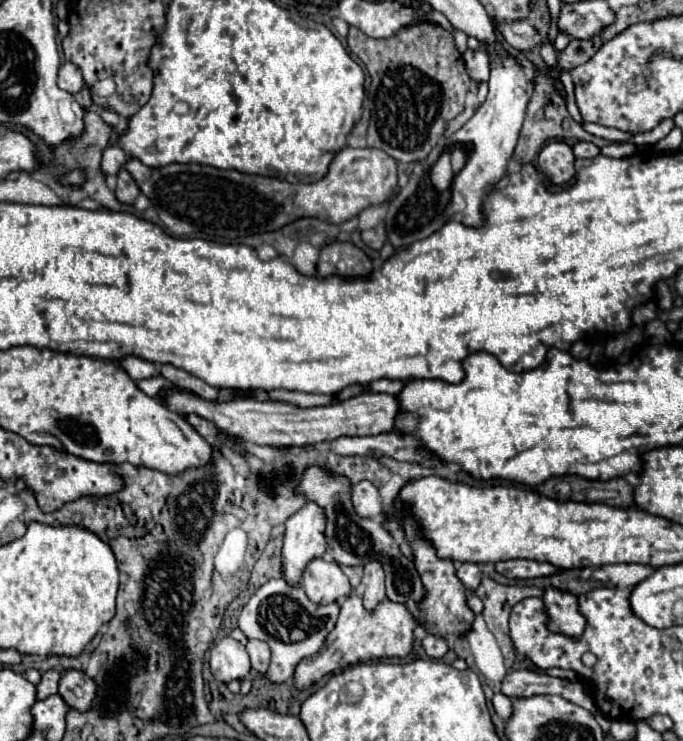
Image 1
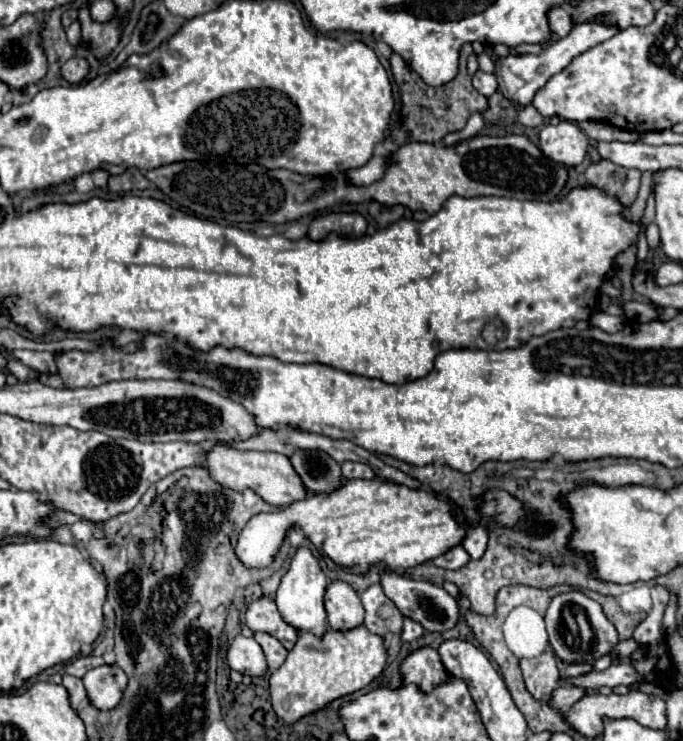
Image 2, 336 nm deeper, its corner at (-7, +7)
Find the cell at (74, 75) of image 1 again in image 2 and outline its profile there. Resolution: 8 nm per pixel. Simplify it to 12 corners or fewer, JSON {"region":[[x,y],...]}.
{"region":[[79,56],[61,66],[61,76],[79,84],[89,72],[89,64]]}

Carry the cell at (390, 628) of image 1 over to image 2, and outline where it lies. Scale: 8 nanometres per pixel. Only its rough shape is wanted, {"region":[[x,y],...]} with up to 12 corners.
{"region":[[365,626],[301,632],[269,678],[293,724],[383,672]]}

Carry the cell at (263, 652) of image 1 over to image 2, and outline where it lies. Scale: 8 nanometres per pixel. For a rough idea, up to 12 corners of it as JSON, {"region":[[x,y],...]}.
{"region":[[255,632],[265,652],[267,666],[275,672],[287,658],[277,638]]}

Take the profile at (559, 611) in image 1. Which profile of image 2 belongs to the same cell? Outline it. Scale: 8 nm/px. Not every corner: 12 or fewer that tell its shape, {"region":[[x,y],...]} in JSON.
{"region":[[579,590],[545,612],[551,648],[593,664],[617,644],[601,604]]}

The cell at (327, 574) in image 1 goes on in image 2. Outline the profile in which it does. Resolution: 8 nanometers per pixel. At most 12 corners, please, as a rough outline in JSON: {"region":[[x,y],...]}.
{"region":[[343,580],[325,590],[333,630],[363,624],[359,594]]}

